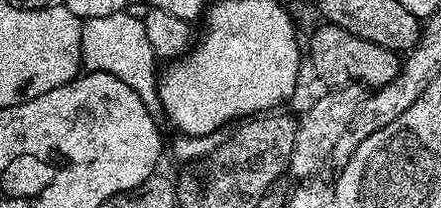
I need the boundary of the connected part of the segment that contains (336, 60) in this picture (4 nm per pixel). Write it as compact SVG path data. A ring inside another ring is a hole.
M329 22L323 23L323 28L318 28L314 32L314 37L310 40L310 56L308 52L308 64L314 67L313 75L318 77L323 85L331 89L344 88L348 84L359 83L370 90L383 88L398 77L400 71L399 53L388 50L384 46L376 46L376 42L368 42L364 38L356 38L356 34L348 34L340 26Z

